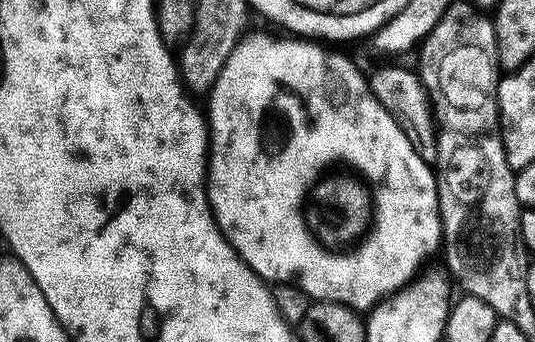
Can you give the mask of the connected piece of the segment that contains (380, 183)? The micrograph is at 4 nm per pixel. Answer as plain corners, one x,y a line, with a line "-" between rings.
245,35
230,54
230,58
226,58
226,66
207,93
206,119
210,141
206,177
208,204
224,237
232,244
240,259
246,261
261,280
272,284
294,282
313,301
329,300
364,314
393,293
400,292
416,276
414,274
423,266
424,260
441,251
442,229
436,173
429,161
423,160
412,149
410,138
404,133
401,124
372,97
372,91
366,85
366,76
350,61
338,52
327,52
323,43
313,42
308,38
288,39
292,40
271,40
268,36

